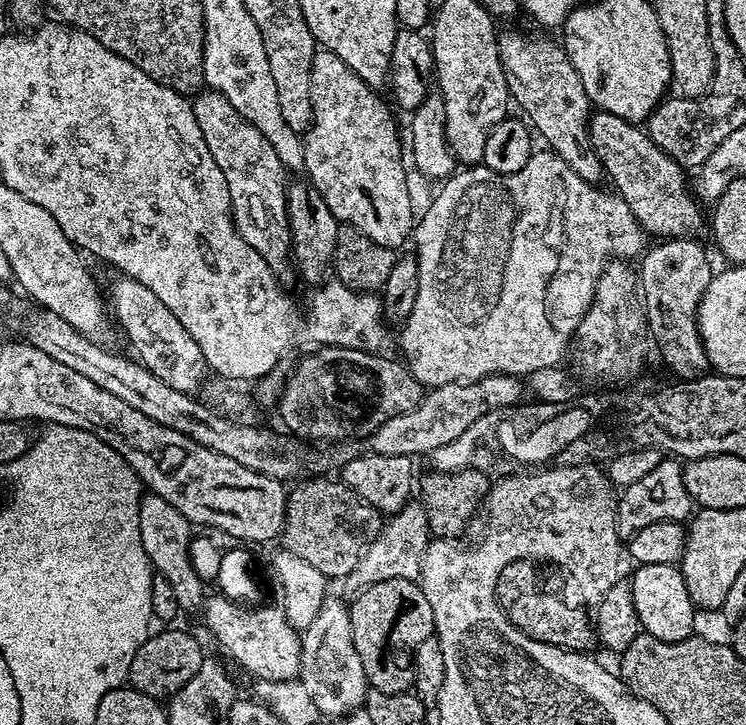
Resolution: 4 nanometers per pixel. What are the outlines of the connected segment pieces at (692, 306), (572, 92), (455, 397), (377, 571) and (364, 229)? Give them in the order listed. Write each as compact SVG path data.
M664 238L647 249L639 257L638 292L642 297L642 307L648 322L651 343L660 351L664 364L676 375L677 381L697 380L709 375L708 355L702 346L702 338L698 330L698 306L702 302L702 294L706 294L706 286L710 286L714 275L714 267L708 261L708 252L694 238Z
M501 31L498 39L509 97L524 110L525 117L530 116L529 123L537 135L546 140L545 145L562 158L574 174L591 184L601 183L604 178L601 160L589 142L592 103L586 90L582 90L582 78L578 78L578 70L574 70L563 47L557 41L555 44L544 36L527 36L524 32Z
M483 376L469 384L435 385L414 410L398 414L398 418L390 418L390 422L382 422L382 426L368 436L367 451L387 456L427 457L438 450L438 446L446 446L446 442L454 442L454 438L466 430L476 428L491 411L519 405L520 388L522 392L521 381L515 376Z
M416 500L409 501L400 512L393 513L389 520L391 521L381 527L379 535L373 537L364 549L358 565L343 577L341 584L345 597L354 598L362 589L377 585L378 582L413 580L419 577L425 550L432 540L423 505Z
M317 51L310 70L312 124L302 140L304 172L340 224L354 226L378 246L400 250L404 239L414 232L412 196L404 173L406 156L400 153L400 136L392 121L393 109L384 105L380 95L342 58Z

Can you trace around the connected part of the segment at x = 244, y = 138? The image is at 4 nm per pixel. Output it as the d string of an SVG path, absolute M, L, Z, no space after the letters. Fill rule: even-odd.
M204 90L191 101L202 138L218 162L218 170L226 177L232 203L232 224L236 233L266 262L273 272L283 273L292 256L291 228L288 221L288 188L284 184L286 169L274 147L254 126L244 120L221 93Z

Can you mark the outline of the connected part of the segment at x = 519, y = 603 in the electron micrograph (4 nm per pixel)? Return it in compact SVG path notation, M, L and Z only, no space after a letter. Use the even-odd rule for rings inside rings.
M509 567L500 577L498 578L496 596L500 601L500 608L508 616L510 622L516 624L517 629L522 633L529 635L531 639L537 640L538 642L553 644L556 647L562 647L574 652L587 653L590 649L596 648L598 641L596 638L596 629L593 621L580 608L567 608L562 601L556 596L547 596L542 589L536 588L531 592L530 589L524 588L520 592L520 572L519 567Z

